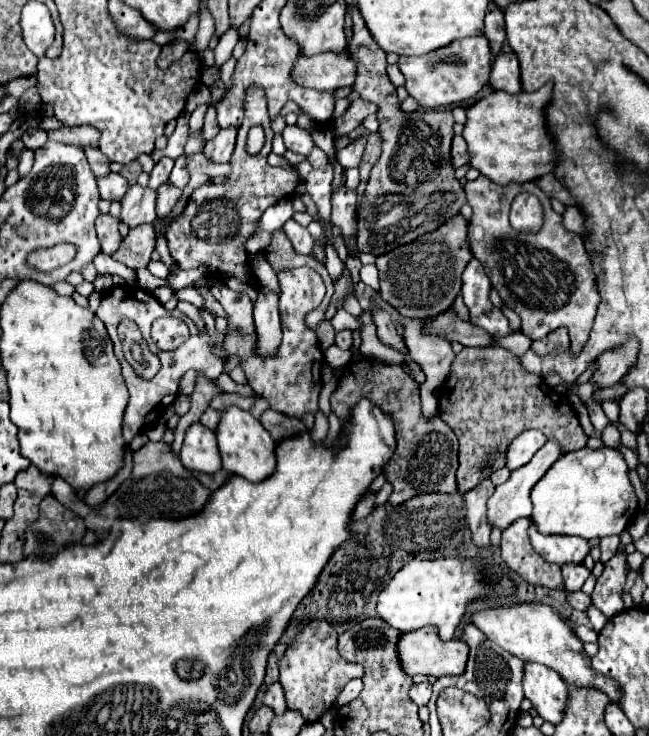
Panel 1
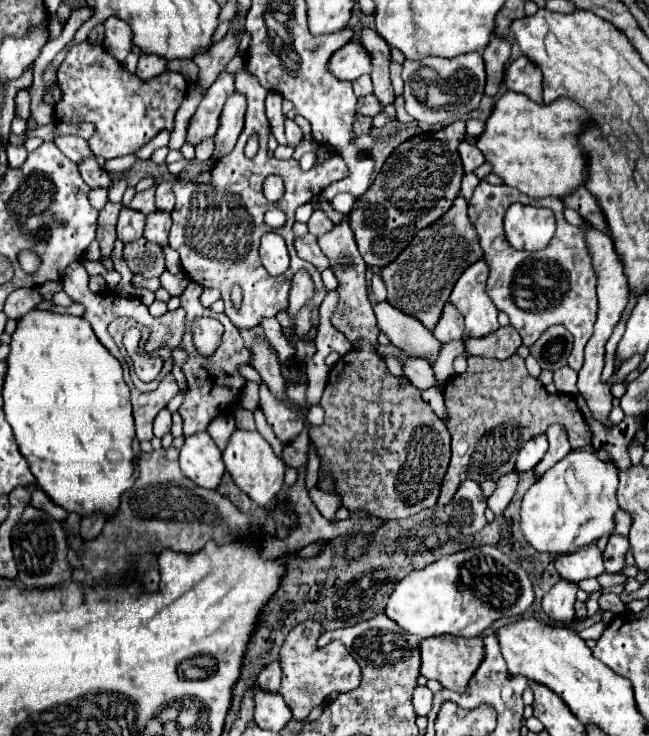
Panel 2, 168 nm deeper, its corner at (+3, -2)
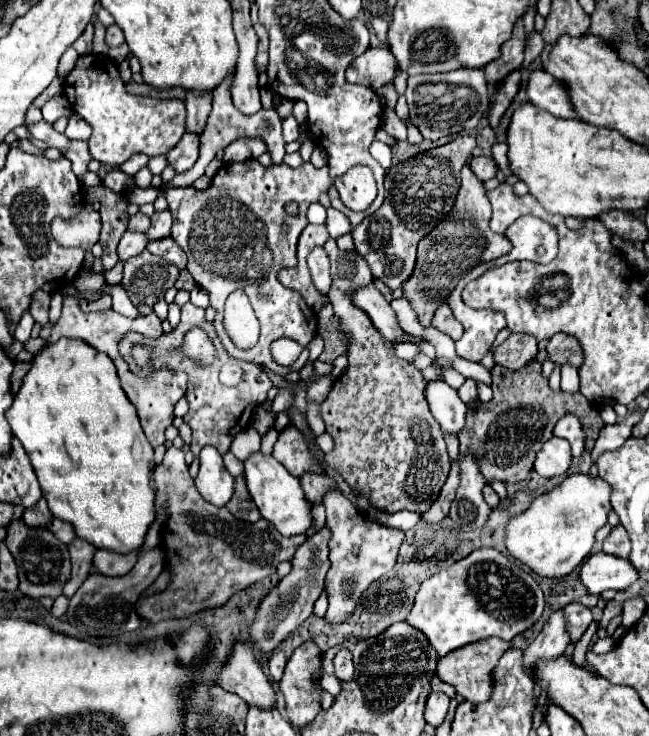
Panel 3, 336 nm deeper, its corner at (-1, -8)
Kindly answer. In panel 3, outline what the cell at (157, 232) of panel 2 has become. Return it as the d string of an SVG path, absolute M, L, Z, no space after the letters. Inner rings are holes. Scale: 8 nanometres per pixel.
M164 238L164 240L154 240L154 242L148 242L146 246L148 252L160 256L162 260L166 260L168 264L174 264L178 270L184 270L186 268L186 254L184 250L172 240L172 238Z

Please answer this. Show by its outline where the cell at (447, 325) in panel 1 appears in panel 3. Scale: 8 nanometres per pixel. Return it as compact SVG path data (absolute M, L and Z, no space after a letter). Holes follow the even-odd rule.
M510 334L494 350L494 360L496 360L496 364L500 364L508 370L520 370L530 360L536 358L536 352L538 352L536 338L532 338L528 334Z

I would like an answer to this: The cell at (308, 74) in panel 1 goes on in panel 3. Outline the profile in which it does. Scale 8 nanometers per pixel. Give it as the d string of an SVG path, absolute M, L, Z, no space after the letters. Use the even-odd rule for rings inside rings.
M368 48L368 52L358 56L354 64L358 64L358 68L348 68L348 80L374 90L390 84L400 68L390 48Z

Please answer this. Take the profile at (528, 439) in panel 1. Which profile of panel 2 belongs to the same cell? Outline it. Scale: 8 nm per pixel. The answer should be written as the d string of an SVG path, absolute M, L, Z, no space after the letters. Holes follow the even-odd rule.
M540 434L536 438L530 438L522 450L518 452L518 460L516 460L516 470L518 472L528 472L532 470L532 466L536 466L536 462L540 462L540 458L544 456L548 448L548 442L546 442L546 436Z

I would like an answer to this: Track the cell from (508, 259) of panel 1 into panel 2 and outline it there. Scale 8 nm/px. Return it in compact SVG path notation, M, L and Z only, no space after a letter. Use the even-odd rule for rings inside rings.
M480 182L476 186L474 196L468 204L468 218L480 238L480 248L484 252L482 260L490 268L486 292L496 304L496 308L510 316L510 324L522 336L524 346L532 346L546 328L554 324L564 324L568 332L574 336L574 348L567 358L567 365L578 372L582 368L584 346L592 336L596 312L598 312L596 272L592 268L590 254L584 244L582 228L564 222L560 198L530 200L528 196L520 194L518 190L512 190L506 184L492 186L488 182ZM514 202L536 202L536 206L554 208L556 232L550 244L546 246L546 250L538 250L538 252L514 250L506 242L502 220L506 208Z

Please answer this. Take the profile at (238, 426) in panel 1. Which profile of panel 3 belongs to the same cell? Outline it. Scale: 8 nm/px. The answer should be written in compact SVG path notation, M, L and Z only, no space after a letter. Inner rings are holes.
M262 452L254 454L244 462L244 476L252 500L256 502L264 520L268 520L282 536L306 534L312 524L312 506L308 506L300 480L294 478L276 458L264 456Z

